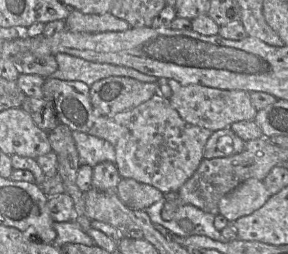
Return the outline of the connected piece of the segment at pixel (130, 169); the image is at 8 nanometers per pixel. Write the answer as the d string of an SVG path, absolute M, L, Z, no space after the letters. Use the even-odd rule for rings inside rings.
M45 78L43 95L53 106L60 123L72 131L104 139L111 143L115 150L115 165L121 178L131 178L159 189L163 194L177 192L178 189L194 174L204 159L203 151L212 131L184 121L172 107L169 99L160 93L140 105L119 112L113 116L104 116L94 111L89 93L89 86L82 81L66 81L57 78Z

